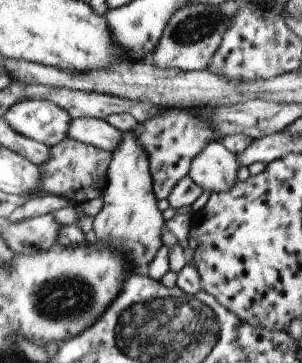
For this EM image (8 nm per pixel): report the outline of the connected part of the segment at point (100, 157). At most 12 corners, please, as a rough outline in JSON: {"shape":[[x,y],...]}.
{"shape":[[69,137],[50,148],[43,195],[104,195],[111,153]]}

